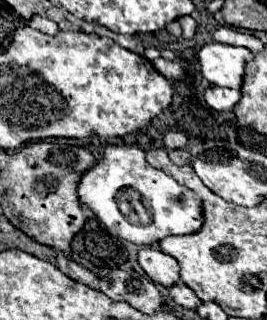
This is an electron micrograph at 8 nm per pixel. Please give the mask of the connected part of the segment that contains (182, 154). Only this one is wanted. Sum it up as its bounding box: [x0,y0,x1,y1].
[167,149,191,165]

